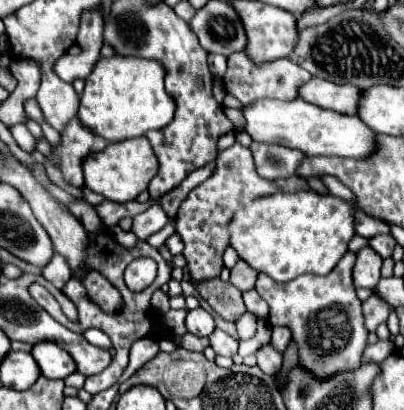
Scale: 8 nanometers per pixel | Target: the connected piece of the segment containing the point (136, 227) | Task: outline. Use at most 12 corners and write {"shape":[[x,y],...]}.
{"shape":[[153,204],[133,218],[131,232],[147,240],[169,222],[161,206]]}

